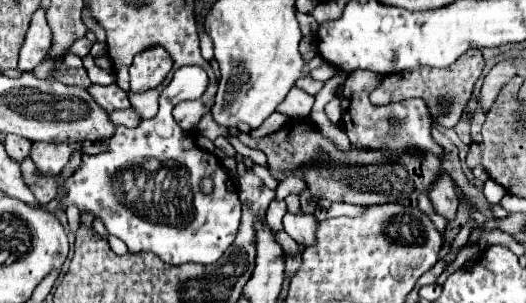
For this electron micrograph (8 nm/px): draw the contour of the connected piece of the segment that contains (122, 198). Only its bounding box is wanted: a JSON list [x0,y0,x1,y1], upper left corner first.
[61,67,241,265]

